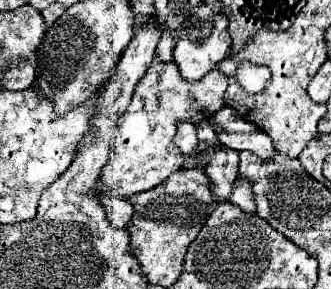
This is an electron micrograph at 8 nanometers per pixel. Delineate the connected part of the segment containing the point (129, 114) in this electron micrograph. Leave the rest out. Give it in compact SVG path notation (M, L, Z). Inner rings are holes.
M153 58L149 72L137 84L133 100L115 127L113 150L103 166L101 182L117 196L133 196L137 192L153 190L163 184L167 176L183 168L183 156L173 144L173 136L179 122L199 124L211 118L219 108L225 106L223 94L227 88L227 76L217 68L207 72L201 80L189 82L179 74L177 64Z

